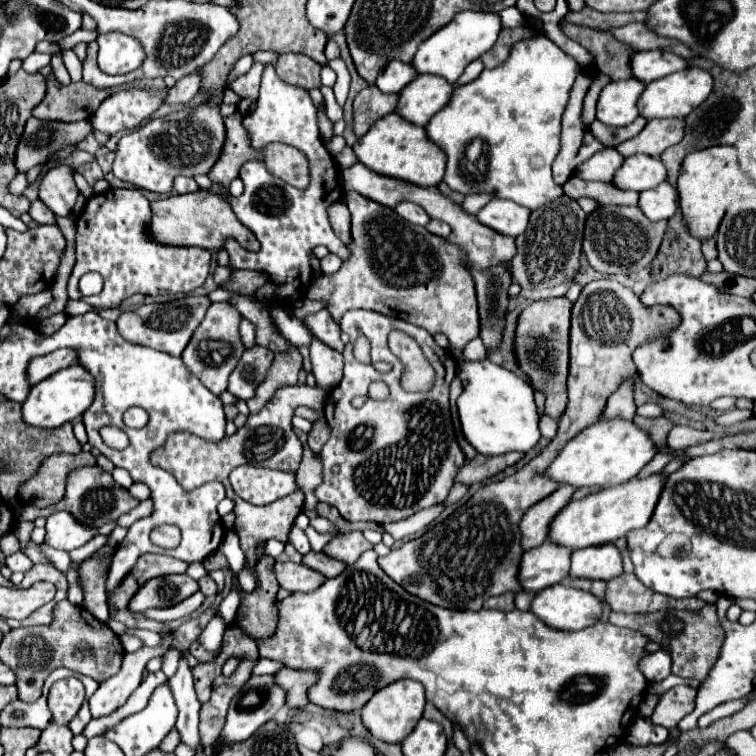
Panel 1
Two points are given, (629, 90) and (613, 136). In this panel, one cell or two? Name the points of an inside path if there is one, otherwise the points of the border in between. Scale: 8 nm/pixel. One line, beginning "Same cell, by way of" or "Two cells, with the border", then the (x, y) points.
Two cells, with the border (595, 120), (601, 121), (605, 126), (618, 128), (630, 125), (630, 123), (632, 123), (632, 121), (635, 121), (639, 116)

